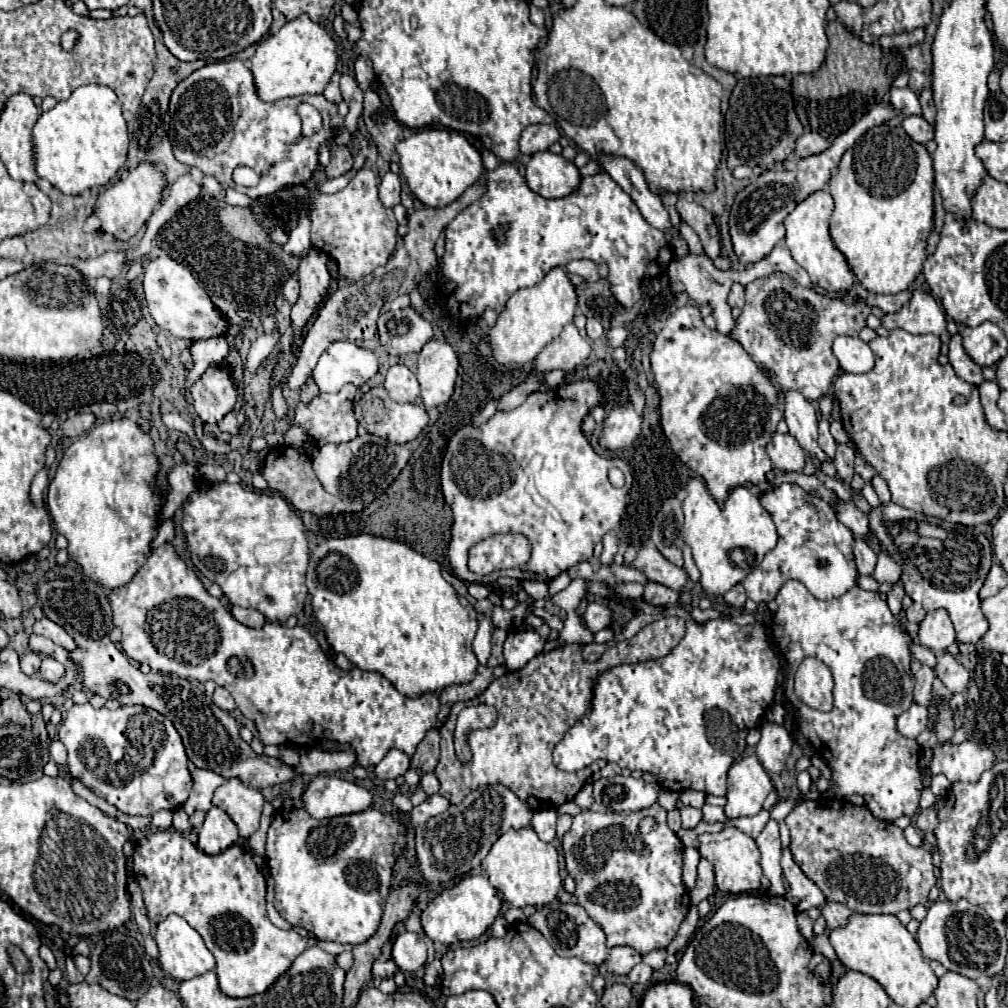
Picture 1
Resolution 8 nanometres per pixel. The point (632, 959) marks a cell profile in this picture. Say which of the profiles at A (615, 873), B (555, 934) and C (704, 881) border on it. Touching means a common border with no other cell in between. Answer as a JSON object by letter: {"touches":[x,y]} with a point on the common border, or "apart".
{"A":{"touches":[629,947]},"B":{"touches":[606,957]},"C":"apart"}

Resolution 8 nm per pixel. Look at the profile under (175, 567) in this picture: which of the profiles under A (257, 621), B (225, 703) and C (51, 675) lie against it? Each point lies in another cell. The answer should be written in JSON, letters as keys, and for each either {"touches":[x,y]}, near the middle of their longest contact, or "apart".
{"A":{"touches":[243,623]},"B":{"touches":[230,694]},"C":"apart"}

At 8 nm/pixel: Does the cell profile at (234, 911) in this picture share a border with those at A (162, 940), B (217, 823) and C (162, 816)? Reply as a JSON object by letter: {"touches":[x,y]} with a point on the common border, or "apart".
{"A":{"touches":[197,931]},"B":{"touches":[216,853]},"C":{"touches":[161,829]}}

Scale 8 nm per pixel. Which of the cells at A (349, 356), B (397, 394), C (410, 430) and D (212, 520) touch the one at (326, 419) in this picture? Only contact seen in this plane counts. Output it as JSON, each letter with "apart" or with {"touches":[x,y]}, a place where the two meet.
{"A":{"touches":[340,389]},"B":"apart","C":{"touches":[354,413]},"D":"apart"}

